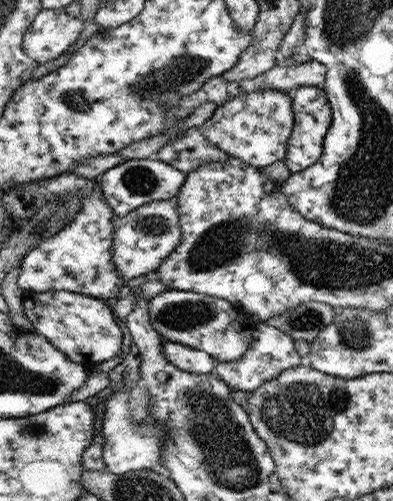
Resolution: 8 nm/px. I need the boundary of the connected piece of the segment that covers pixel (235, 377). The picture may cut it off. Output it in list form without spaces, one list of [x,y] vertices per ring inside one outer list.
[[[259,322],[256,325],[252,342],[246,354],[231,362],[220,362],[214,368],[213,374],[225,381],[225,384],[228,384],[228,387],[233,391],[241,390],[241,392],[250,394],[257,391],[265,382],[276,378],[281,372],[306,363],[306,360],[299,355],[293,343],[294,338],[289,336],[289,333],[283,332],[281,329],[267,324],[267,322]]]

